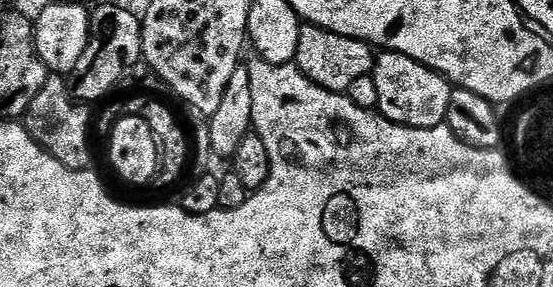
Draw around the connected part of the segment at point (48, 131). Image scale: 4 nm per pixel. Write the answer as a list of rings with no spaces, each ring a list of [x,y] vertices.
[[[55,73],[47,78],[41,93],[33,97],[25,116],[25,126],[36,143],[43,147],[61,165],[74,171],[86,171],[91,163],[91,111],[88,104],[75,98],[72,88],[62,74]]]

